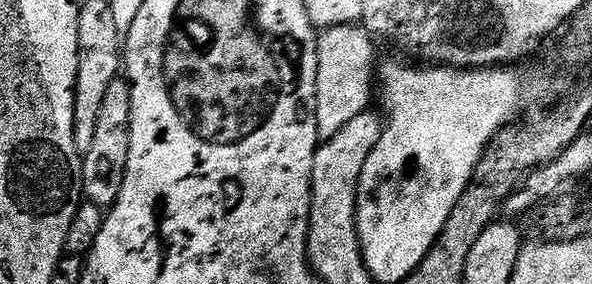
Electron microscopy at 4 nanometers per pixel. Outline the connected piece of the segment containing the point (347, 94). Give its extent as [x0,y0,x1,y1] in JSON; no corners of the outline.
[314,24,368,140]

